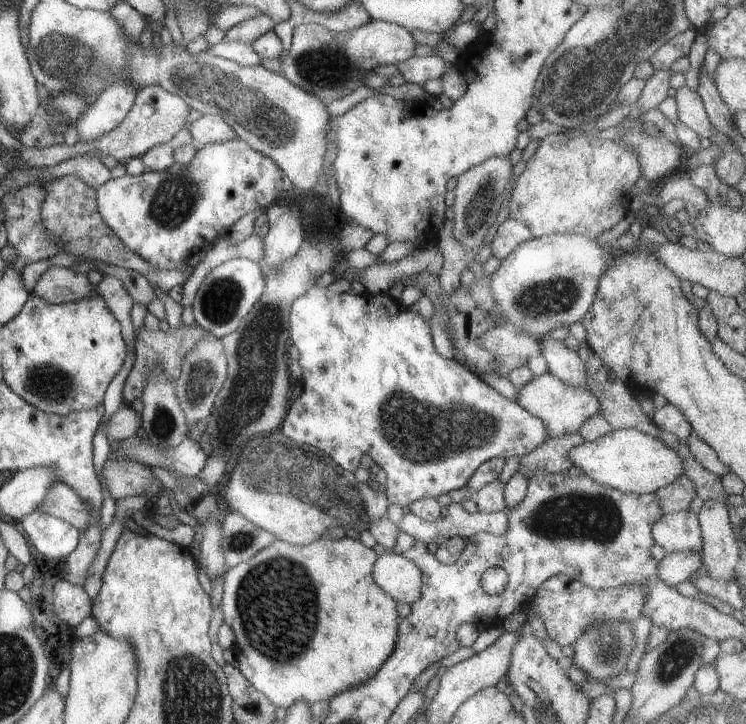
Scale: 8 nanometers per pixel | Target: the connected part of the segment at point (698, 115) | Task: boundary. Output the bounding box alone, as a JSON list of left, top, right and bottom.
[675,85,714,138]

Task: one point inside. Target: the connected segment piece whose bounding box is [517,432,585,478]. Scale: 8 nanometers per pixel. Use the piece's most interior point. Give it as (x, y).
(551, 456)

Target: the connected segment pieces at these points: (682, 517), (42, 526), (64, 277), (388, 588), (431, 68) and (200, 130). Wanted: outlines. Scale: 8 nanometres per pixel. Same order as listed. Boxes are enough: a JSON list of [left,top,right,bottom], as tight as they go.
[[652,511,702,553],[17,509,79,560],[32,267,98,304],[373,550,422,604],[395,54,447,86],[188,114,237,147]]

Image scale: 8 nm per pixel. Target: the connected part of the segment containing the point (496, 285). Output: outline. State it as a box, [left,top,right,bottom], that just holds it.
[487,233,631,338]

